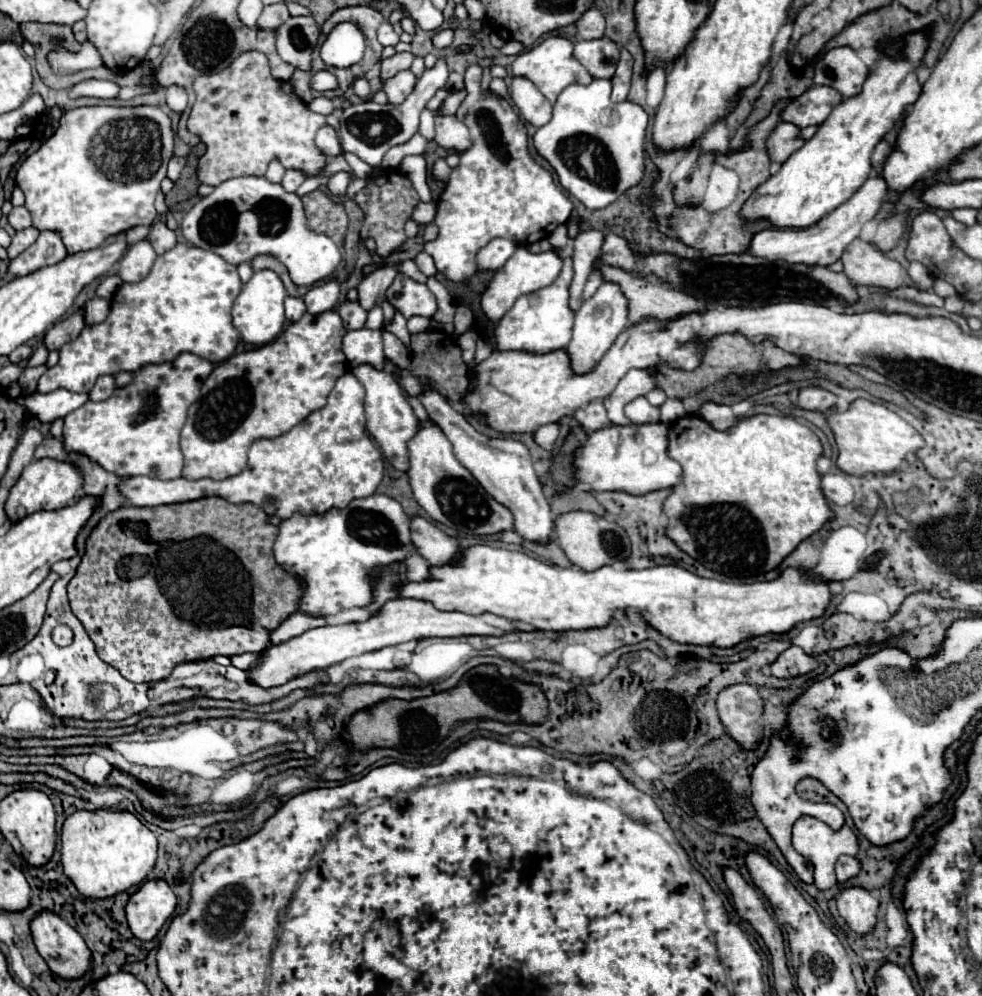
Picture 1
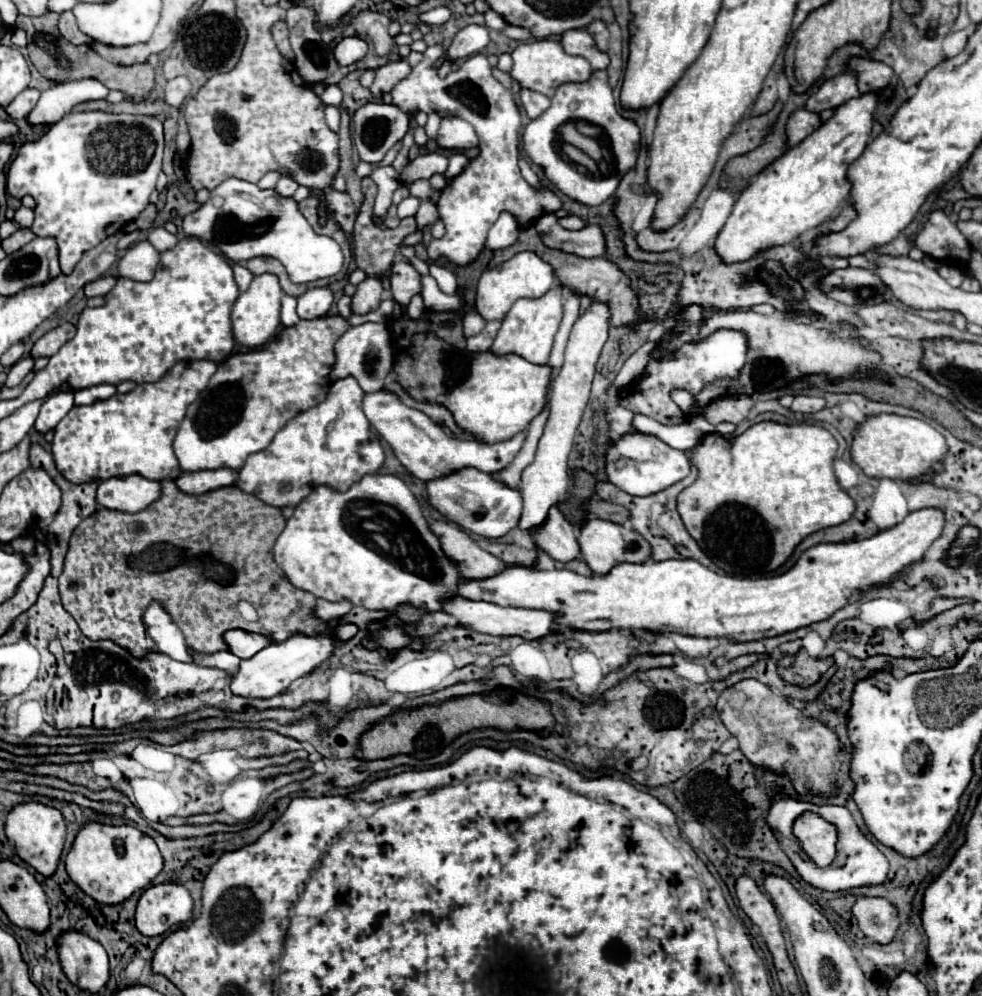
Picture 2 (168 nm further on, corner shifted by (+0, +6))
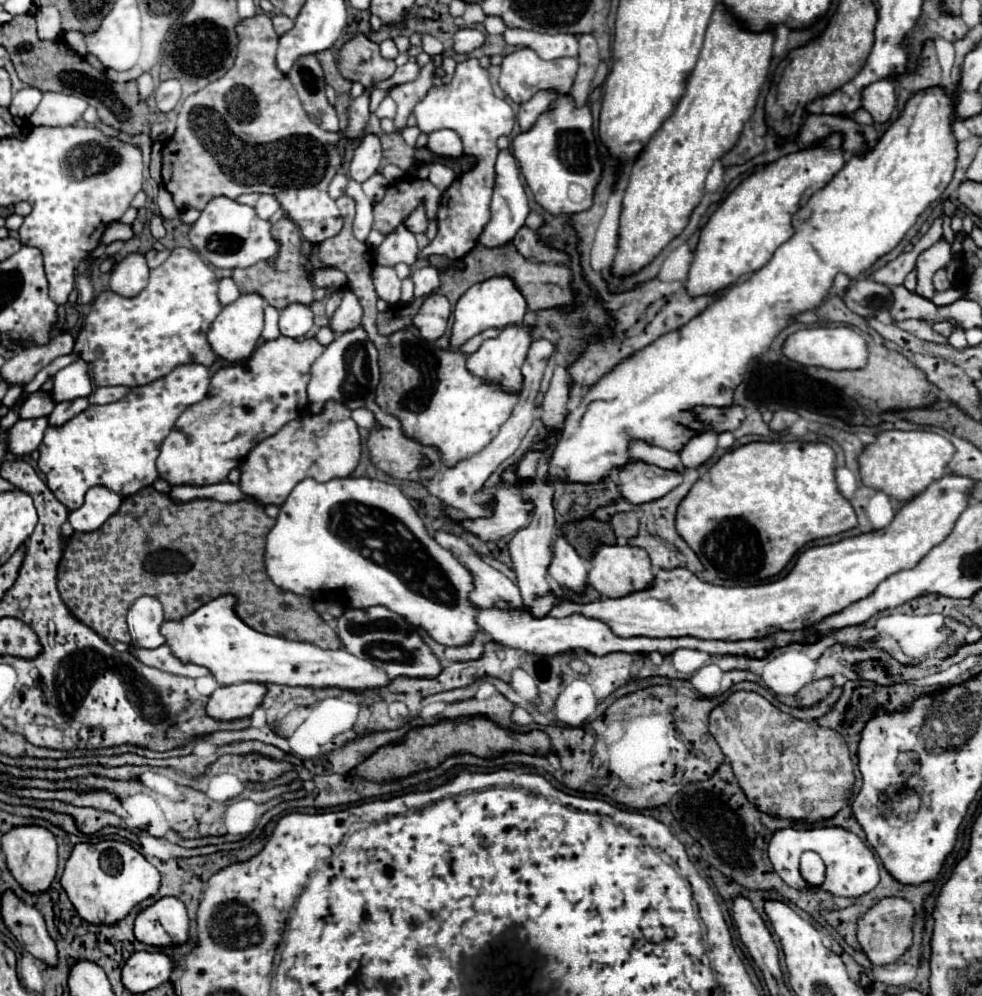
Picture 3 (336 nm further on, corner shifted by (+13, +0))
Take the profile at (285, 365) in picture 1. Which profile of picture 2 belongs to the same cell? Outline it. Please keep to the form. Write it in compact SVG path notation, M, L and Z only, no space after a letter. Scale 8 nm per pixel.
M340 314L322 316L314 320L300 320L296 326L282 328L282 332L276 334L266 346L242 354L232 354L224 362L220 362L206 390L200 392L200 396L190 404L186 418L178 428L174 440L174 452L182 472L200 472L200 470L218 470L218 468L230 468L238 472L244 466L246 458L266 448L274 438L274 434L290 418L320 404L328 394L330 372L336 362L334 344L348 328L350 322Z

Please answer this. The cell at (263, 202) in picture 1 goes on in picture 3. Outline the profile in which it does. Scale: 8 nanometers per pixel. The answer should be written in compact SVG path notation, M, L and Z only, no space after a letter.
M213 198L201 212L199 220L191 226L189 238L195 250L217 268L249 268L259 260L269 260L277 254L277 242L269 234L271 222L257 218L255 208L237 204L231 198Z

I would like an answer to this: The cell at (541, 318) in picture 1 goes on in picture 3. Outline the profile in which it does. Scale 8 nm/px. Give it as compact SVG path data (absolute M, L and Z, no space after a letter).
M507 326L501 330L499 338L485 340L481 348L467 356L467 370L481 378L485 384L497 384L505 392L521 390L521 364L525 362L525 354L531 344L531 330L523 326Z

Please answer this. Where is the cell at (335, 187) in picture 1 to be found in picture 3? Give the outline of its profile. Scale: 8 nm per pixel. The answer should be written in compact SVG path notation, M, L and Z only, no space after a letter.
M339 172L339 174L331 180L331 184L329 184L329 196L331 196L331 198L343 196L343 194L345 194L345 188L347 188L347 182L349 182L349 178L347 178L343 172Z

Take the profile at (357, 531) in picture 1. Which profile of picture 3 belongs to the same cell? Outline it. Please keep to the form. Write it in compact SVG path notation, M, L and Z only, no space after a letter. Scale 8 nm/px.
M305 478L301 480L293 492L287 496L287 500L283 502L283 506L279 508L279 516L277 522L273 526L273 530L267 536L267 546L265 546L265 568L269 578L283 590L287 592L295 592L313 600L337 600L341 606L357 606L357 608L369 608L369 606L385 606L397 614L401 614L403 618L407 618L413 626L421 626L427 630L427 634L437 640L443 646L463 646L463 644L471 644L473 638L477 636L477 632L481 630L481 626L477 624L477 608L471 604L469 600L469 592L475 588L473 584L473 576L471 572L461 566L457 562L457 558L453 558L453 554L449 550L445 550L443 546L439 546L425 530L421 518L417 516L415 508L409 504L409 500L401 494L401 490L393 484L381 482L381 480L371 480L371 478L333 478L329 482L317 482L313 478Z

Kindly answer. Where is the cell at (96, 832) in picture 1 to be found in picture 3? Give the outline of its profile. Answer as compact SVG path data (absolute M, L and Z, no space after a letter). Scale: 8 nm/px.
M103 840L99 844L77 844L73 848L61 876L61 886L83 920L113 926L137 904L155 896L161 886L161 874L129 844Z

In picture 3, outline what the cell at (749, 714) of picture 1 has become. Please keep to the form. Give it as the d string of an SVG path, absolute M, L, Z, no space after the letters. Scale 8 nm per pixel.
M735 692L709 716L711 736L721 746L747 800L775 818L815 824L847 806L855 786L849 746L837 730L797 720L755 692Z

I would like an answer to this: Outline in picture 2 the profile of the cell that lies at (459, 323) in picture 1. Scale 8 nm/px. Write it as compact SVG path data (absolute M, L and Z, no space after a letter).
M430 264L430 274L436 278L436 282L438 282L438 286L444 294L456 294L458 292L456 276L450 270L446 270L442 266L436 266L436 264Z

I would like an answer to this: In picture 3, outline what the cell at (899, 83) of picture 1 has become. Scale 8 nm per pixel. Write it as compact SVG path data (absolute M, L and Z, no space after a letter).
M833 138L833 146L815 146L813 150L783 156L745 178L713 212L699 234L685 284L689 296L719 292L763 268L773 256L773 250L793 236L793 214L801 210L817 190L825 188L843 164L843 150L837 150L837 138Z

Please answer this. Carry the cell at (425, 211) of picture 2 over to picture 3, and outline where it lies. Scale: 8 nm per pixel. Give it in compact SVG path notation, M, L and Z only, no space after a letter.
M419 204L419 206L403 220L403 226L405 226L409 232L413 232L413 234L425 232L425 230L427 230L427 224L429 224L429 220L427 220L427 216L425 216L425 206L423 206L423 204Z

